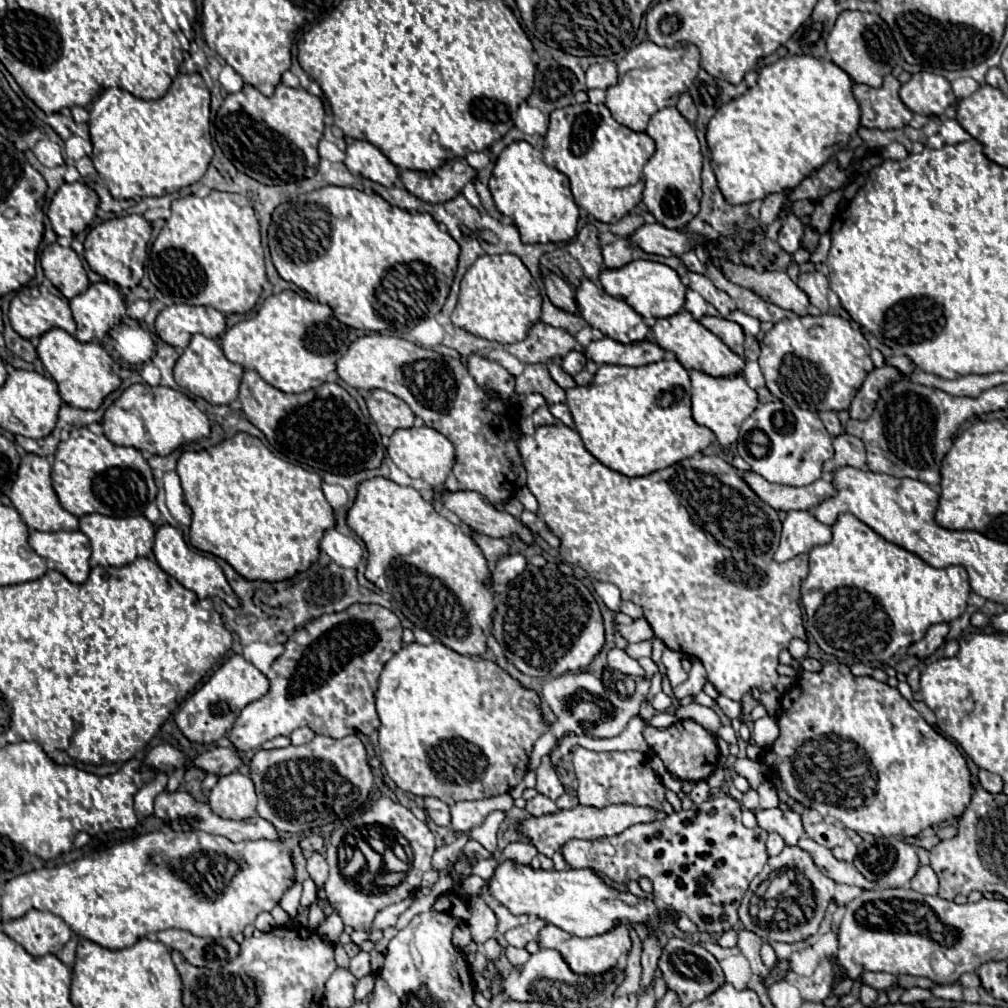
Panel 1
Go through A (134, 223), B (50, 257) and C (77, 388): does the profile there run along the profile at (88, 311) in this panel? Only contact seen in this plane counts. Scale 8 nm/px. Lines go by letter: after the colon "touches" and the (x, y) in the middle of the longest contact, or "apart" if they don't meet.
A: touches (114, 284)
B: touches (80, 293)
C: touches (86, 342)

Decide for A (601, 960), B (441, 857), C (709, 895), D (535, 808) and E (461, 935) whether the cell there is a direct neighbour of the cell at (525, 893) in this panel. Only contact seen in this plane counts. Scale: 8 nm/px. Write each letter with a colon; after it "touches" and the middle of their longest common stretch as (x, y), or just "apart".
A: touches (585, 936)
B: apart
C: touches (588, 868)
D: apart
E: apart

